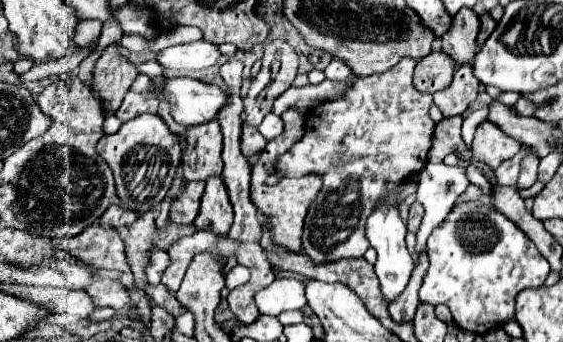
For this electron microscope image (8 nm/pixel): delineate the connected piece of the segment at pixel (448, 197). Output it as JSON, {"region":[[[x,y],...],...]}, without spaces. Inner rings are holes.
{"region":[[[427,164],[421,174],[419,174],[419,186],[417,186],[417,200],[423,204],[424,216],[421,222],[421,228],[417,232],[417,254],[425,250],[425,242],[433,228],[437,228],[449,216],[449,210],[457,204],[459,196],[469,188],[469,178],[467,178],[467,168],[461,164],[447,166],[447,164]]]}

